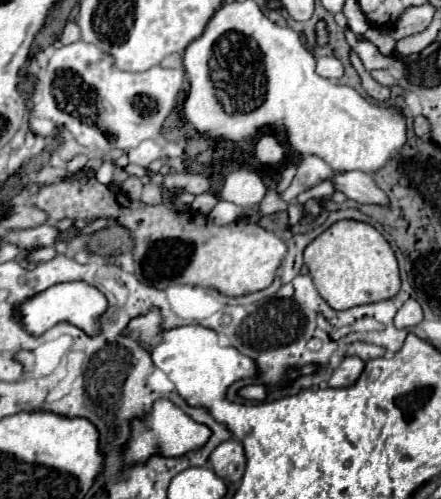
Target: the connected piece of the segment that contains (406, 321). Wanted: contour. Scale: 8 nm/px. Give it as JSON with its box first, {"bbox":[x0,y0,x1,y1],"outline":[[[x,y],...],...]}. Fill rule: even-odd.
{"bbox":[395,299,423,329],"outline":[[[409,299],[403,303],[403,307],[395,315],[395,327],[405,329],[405,327],[415,327],[423,321],[423,309],[415,299]]]}

